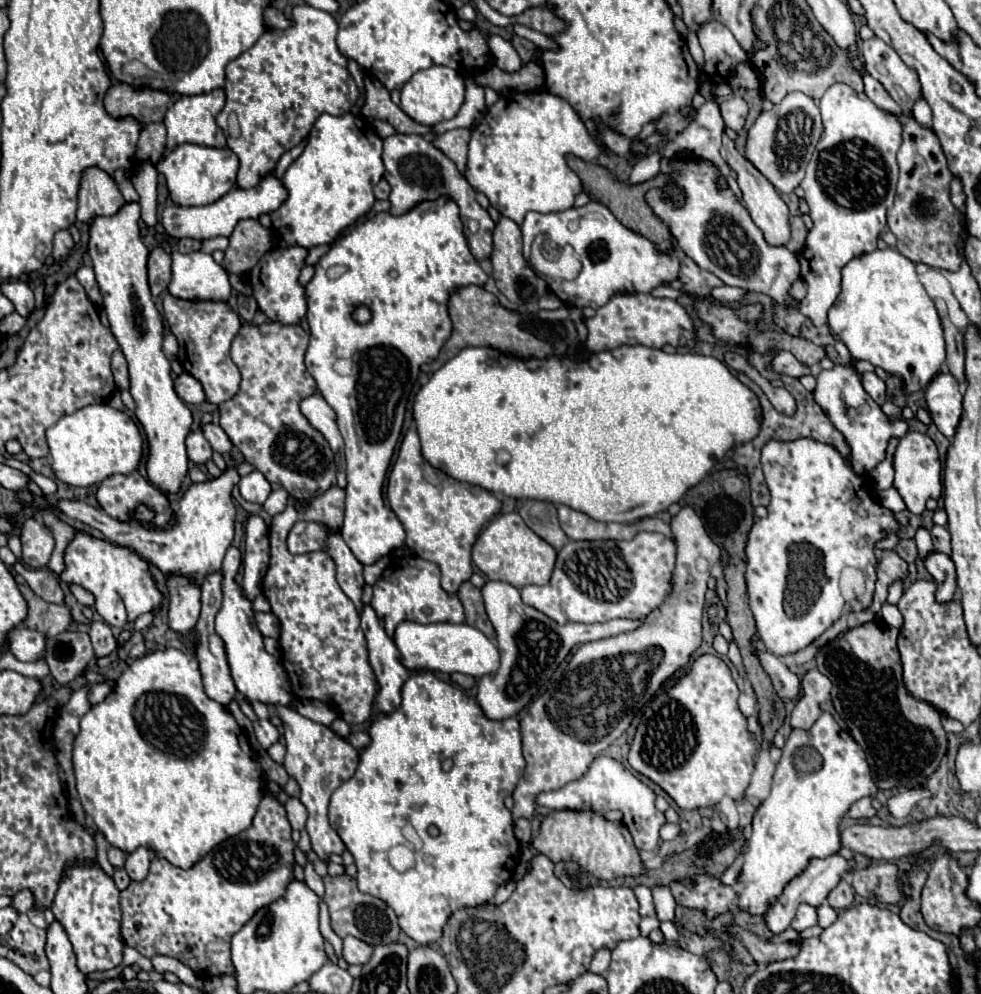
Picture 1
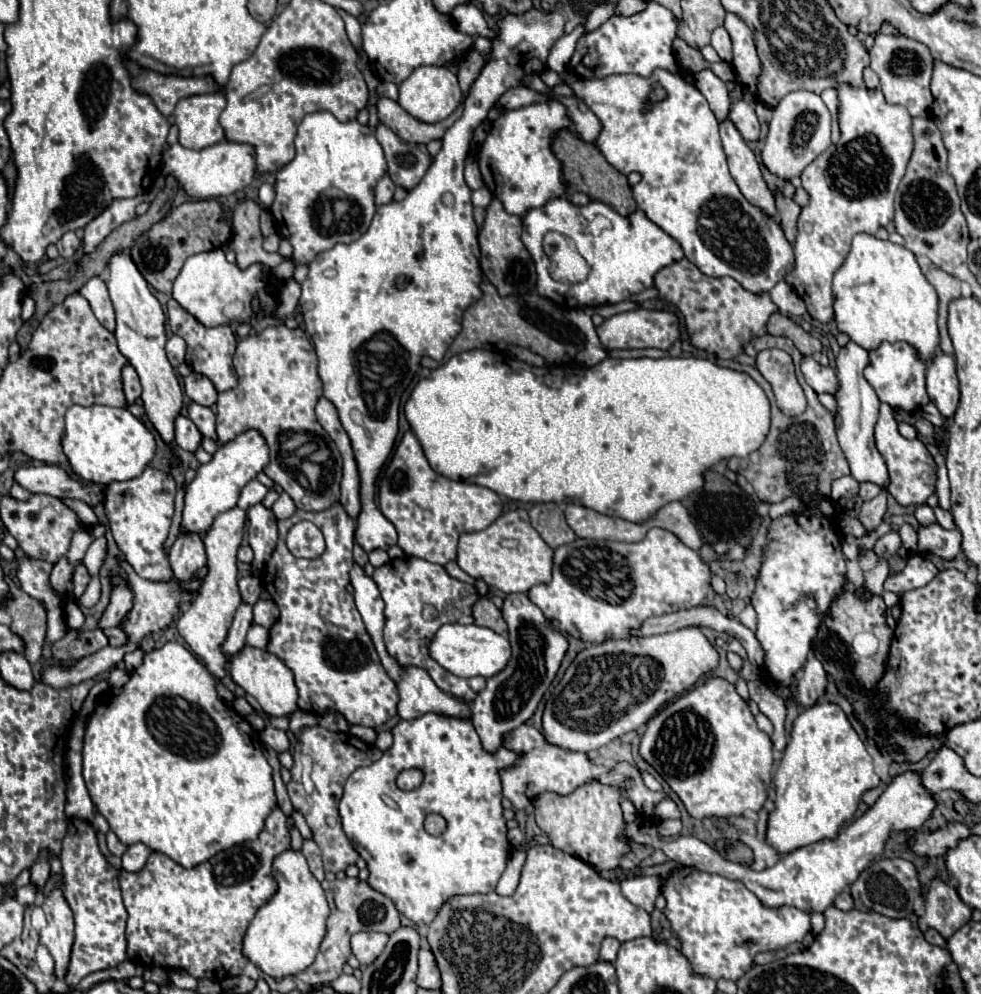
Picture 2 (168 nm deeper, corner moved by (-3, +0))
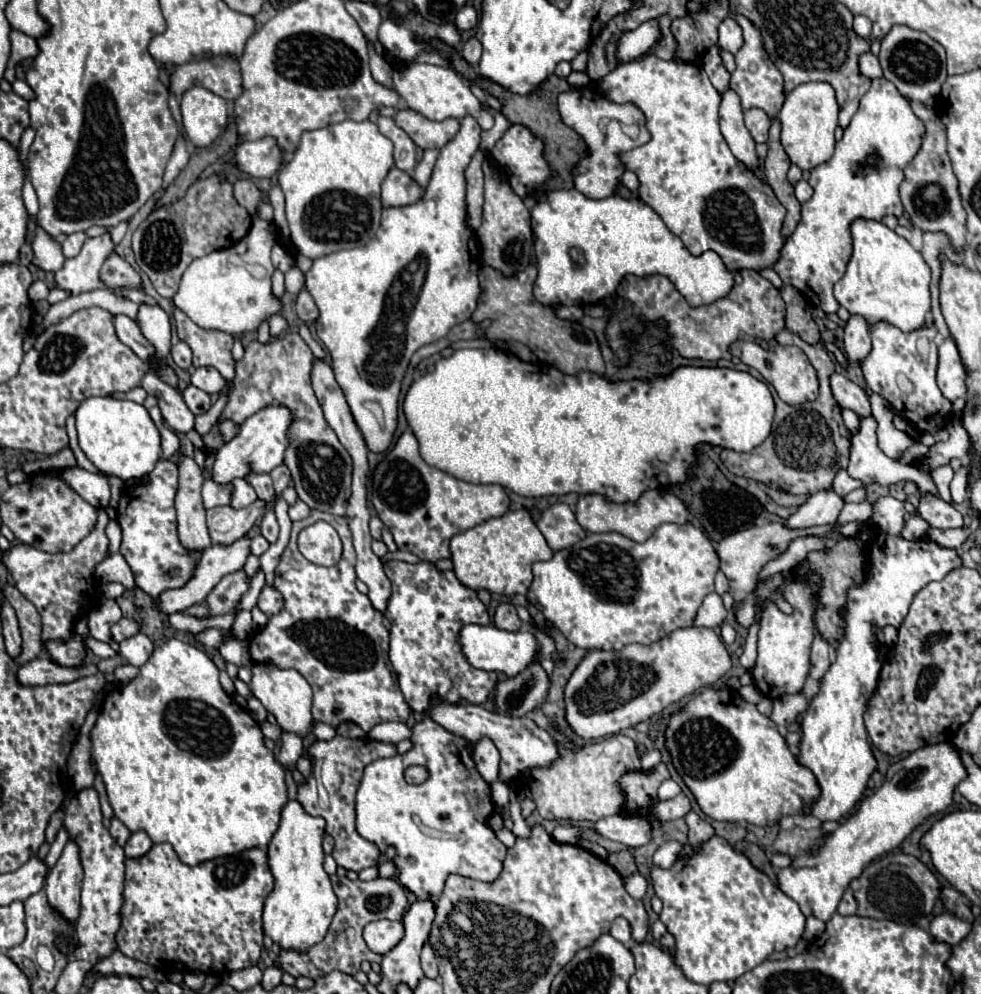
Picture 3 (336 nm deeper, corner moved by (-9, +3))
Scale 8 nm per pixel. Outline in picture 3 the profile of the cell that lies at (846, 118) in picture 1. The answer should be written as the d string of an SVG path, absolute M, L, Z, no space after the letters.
M885 77L873 79L871 89L861 97L859 109L853 115L849 127L843 131L843 139L837 141L835 153L827 163L821 163L811 171L809 185L813 187L813 197L801 205L801 221L791 237L787 237L785 247L781 251L781 259L773 267L785 285L793 285L795 289L809 299L815 307L821 307L825 313L837 313L839 303L833 297L833 285L843 277L849 255L853 253L853 237L851 223L855 219L871 219L881 221L885 215L903 215L901 199L899 199L899 183L903 181L905 165L915 157L921 147L921 139L925 133L925 125L917 119L907 99L899 95L895 85Z

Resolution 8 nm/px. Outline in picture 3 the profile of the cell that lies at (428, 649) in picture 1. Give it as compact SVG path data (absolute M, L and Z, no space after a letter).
M463 625L459 631L459 643L471 667L505 673L507 677L513 677L519 671L523 671L537 653L537 639L529 629L519 629L511 633L511 631L497 629L495 625Z

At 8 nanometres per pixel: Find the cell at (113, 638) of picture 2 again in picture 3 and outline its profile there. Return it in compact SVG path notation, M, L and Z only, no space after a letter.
M137 633L137 635L121 641L119 647L121 647L121 649L119 649L121 657L123 657L127 663L135 665L135 667L141 667L141 665L151 657L151 653L153 653L153 643L151 643L149 637L143 635L143 633Z

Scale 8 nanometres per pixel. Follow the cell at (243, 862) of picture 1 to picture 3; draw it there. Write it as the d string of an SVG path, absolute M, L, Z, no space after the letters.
M159 843L159 845L153 845L151 851L139 859L125 859L125 891L123 891L123 897L125 897L125 905L121 909L121 929L117 933L117 945L119 945L119 951L131 959L137 959L137 961L143 961L147 965L153 965L155 969L159 969L161 973L183 973L183 971L201 971L205 975L225 975L225 973L231 973L231 971L239 971L239 969L245 969L245 967L253 967L257 965L259 961L259 955L261 955L261 943L263 943L263 929L261 929L261 911L263 911L263 903L267 899L267 895L273 891L273 875L269 871L269 865L267 865L267 851L265 849L247 849L243 853L237 853L237 855L227 855L227 857L217 857L217 859L211 859L211 861L205 861L205 863L199 863L195 867L189 867L185 863L179 861L177 853L173 851L173 847L169 843Z

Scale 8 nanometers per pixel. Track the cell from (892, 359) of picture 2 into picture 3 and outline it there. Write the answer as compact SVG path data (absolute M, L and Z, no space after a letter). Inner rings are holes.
M877 323L871 327L871 339L873 339L873 351L869 353L869 357L863 361L861 369L863 369L863 377L867 383L867 389L873 393L879 393L881 397L885 397L895 411L905 417L907 421L911 421L911 425L915 425L921 433L935 433L941 427L945 427L947 415L951 411L951 403L941 395L937 383L935 383L935 369L937 369L937 347L931 343L931 351L929 351L929 363L923 363L919 353L917 353L917 341L921 337L931 339L929 335L935 335L933 325L929 323L925 329L917 329L917 331L909 331L903 333L897 327L889 325L889 323ZM905 375L913 385L913 393L905 395L899 389L897 377Z

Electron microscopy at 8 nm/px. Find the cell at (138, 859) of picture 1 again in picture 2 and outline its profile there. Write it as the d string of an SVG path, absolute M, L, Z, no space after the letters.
M141 842L127 846L125 854L121 856L123 870L127 870L127 872L139 872L145 866L149 854L151 854L151 850L145 844L141 844Z

